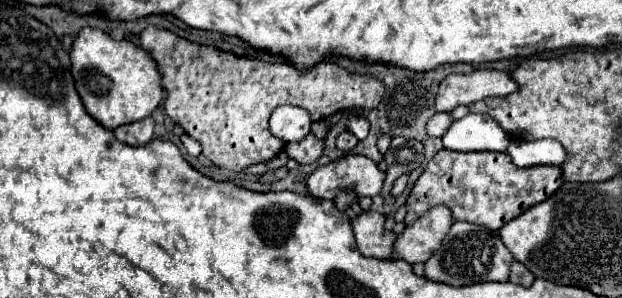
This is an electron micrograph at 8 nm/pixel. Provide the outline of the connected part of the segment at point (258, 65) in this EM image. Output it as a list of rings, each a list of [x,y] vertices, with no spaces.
[[[150,25],[148,29],[142,31],[142,35],[140,35],[140,45],[142,45],[144,51],[148,51],[148,53],[152,55],[152,59],[154,59],[156,65],[158,65],[158,73],[162,75],[162,87],[164,87],[164,91],[166,91],[166,101],[164,101],[164,111],[166,111],[166,115],[168,115],[174,123],[180,123],[182,129],[184,129],[184,133],[188,133],[190,137],[194,137],[194,139],[200,143],[200,147],[202,147],[202,155],[204,155],[204,157],[208,157],[214,165],[224,167],[224,169],[230,169],[230,171],[242,171],[242,169],[248,167],[248,165],[266,163],[266,161],[274,159],[280,151],[284,151],[286,143],[280,141],[278,137],[274,137],[272,131],[270,131],[270,125],[268,125],[268,119],[270,119],[272,111],[274,111],[278,105],[298,105],[298,107],[308,109],[308,111],[312,113],[312,119],[326,119],[326,117],[330,117],[332,113],[346,111],[346,109],[352,109],[352,107],[374,109],[374,107],[378,107],[378,103],[380,103],[380,99],[382,99],[382,95],[384,95],[384,83],[382,83],[378,77],[374,77],[374,75],[358,75],[358,73],[350,73],[350,71],[342,69],[340,65],[336,65],[336,63],[332,63],[332,61],[320,61],[320,63],[316,63],[314,67],[304,69],[304,71],[296,69],[292,63],[270,63],[270,61],[264,61],[264,59],[252,59],[252,57],[236,57],[234,63],[230,63],[230,65],[208,67],[208,65],[206,65],[208,61],[202,57],[202,55],[206,55],[206,53],[196,55],[196,43],[190,43],[190,41],[186,41],[186,39],[182,39],[182,37],[178,37],[178,35],[170,33],[170,31],[166,31],[166,29],[158,29],[158,27],[152,27],[152,25]]]

